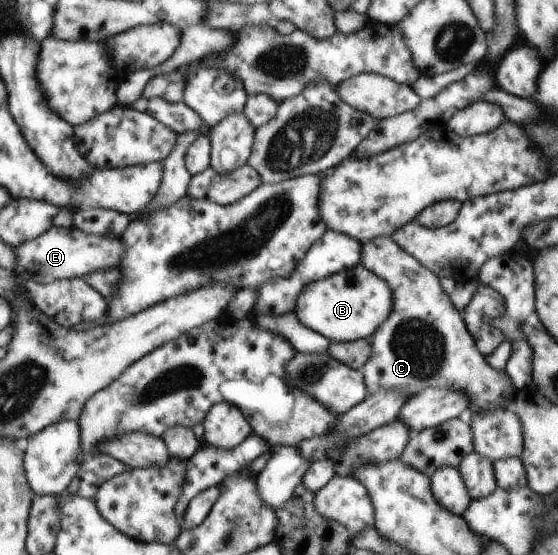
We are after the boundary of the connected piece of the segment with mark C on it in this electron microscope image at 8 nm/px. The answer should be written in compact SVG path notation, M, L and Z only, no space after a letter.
M376 237L362 244L361 262L370 272L379 276L391 288L392 310L388 318L375 330L370 358L362 367L367 394L376 391L399 391L410 398L425 388L447 388L467 395L469 408L474 415L498 409L512 408L518 389L509 377L508 370L492 368L478 350L471 332L463 322L463 315L455 309L441 287L439 278L408 254L390 237Z

